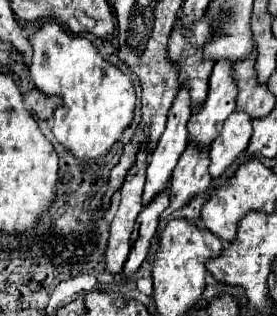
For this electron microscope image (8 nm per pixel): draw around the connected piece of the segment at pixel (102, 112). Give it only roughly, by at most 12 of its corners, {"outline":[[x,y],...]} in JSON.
{"outline":[[57,23],[31,37],[29,75],[61,97],[55,139],[99,159],[135,115],[129,75]]}

